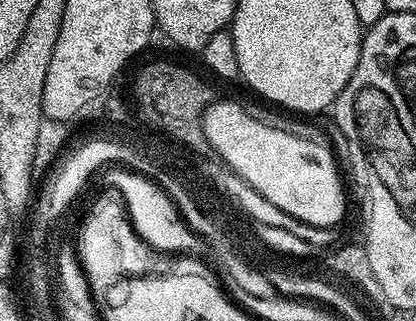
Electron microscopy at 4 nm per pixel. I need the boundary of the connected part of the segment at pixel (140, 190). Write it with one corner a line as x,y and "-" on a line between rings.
116,170
113,173
116,179
116,185
123,193
123,203
127,207
129,219
135,229
136,234
140,236
142,242
152,250
165,251
171,253
170,255
180,256
200,256
202,254
201,249
205,247
204,242
200,235
194,230
190,229
187,222
184,221
183,216
178,210
174,201
168,196
165,190
163,190
159,184
153,181
152,178
140,174
134,170

